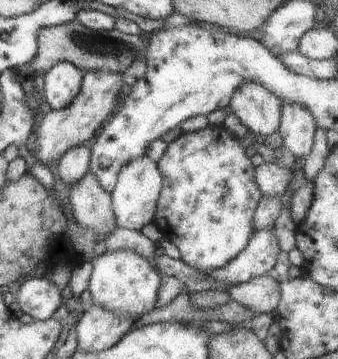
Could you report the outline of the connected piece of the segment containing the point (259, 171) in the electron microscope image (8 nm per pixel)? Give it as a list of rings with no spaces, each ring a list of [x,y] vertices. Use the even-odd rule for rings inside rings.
[[[266,162],[254,170],[257,188],[262,196],[274,197],[290,185],[294,171],[282,164]]]

